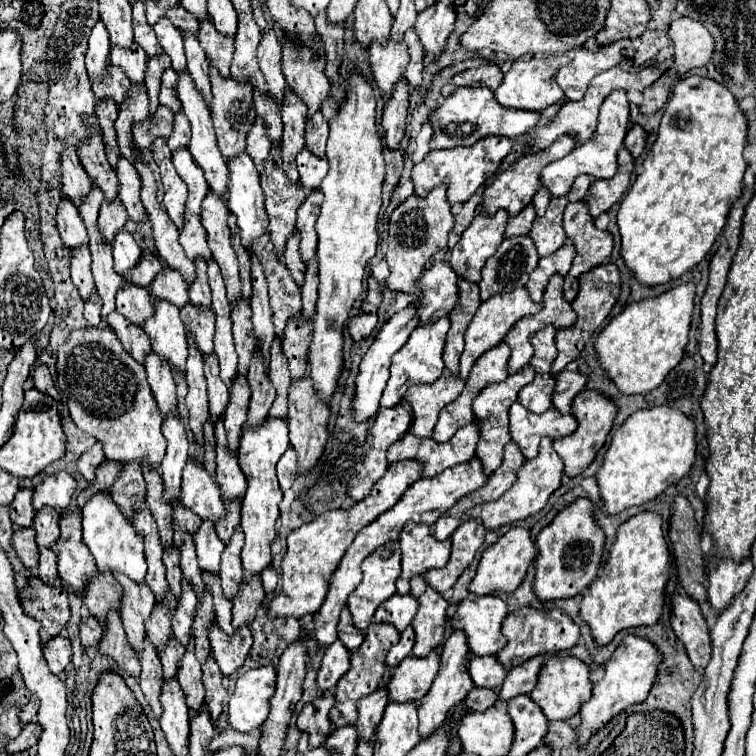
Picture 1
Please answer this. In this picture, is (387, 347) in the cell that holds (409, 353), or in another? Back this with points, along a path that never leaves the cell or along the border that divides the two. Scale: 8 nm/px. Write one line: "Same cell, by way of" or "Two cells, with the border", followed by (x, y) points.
Two cells, with the border (380, 406), (383, 391), (390, 377), (391, 359), (407, 343), (411, 333), (414, 333), (415, 329), (420, 325)

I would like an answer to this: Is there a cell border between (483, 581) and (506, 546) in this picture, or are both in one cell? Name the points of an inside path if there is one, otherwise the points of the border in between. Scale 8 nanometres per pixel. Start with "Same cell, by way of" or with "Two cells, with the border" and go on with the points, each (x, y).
Same cell, by way of (484, 577), (494, 568)

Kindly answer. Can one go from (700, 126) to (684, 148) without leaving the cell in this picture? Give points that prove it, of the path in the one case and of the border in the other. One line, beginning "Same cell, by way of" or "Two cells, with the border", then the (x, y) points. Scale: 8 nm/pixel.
Same cell, by way of (696, 137)

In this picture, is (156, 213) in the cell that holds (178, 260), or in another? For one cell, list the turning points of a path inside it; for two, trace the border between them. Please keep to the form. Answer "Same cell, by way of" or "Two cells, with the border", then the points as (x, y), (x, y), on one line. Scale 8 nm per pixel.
Same cell, by way of (158, 237)

